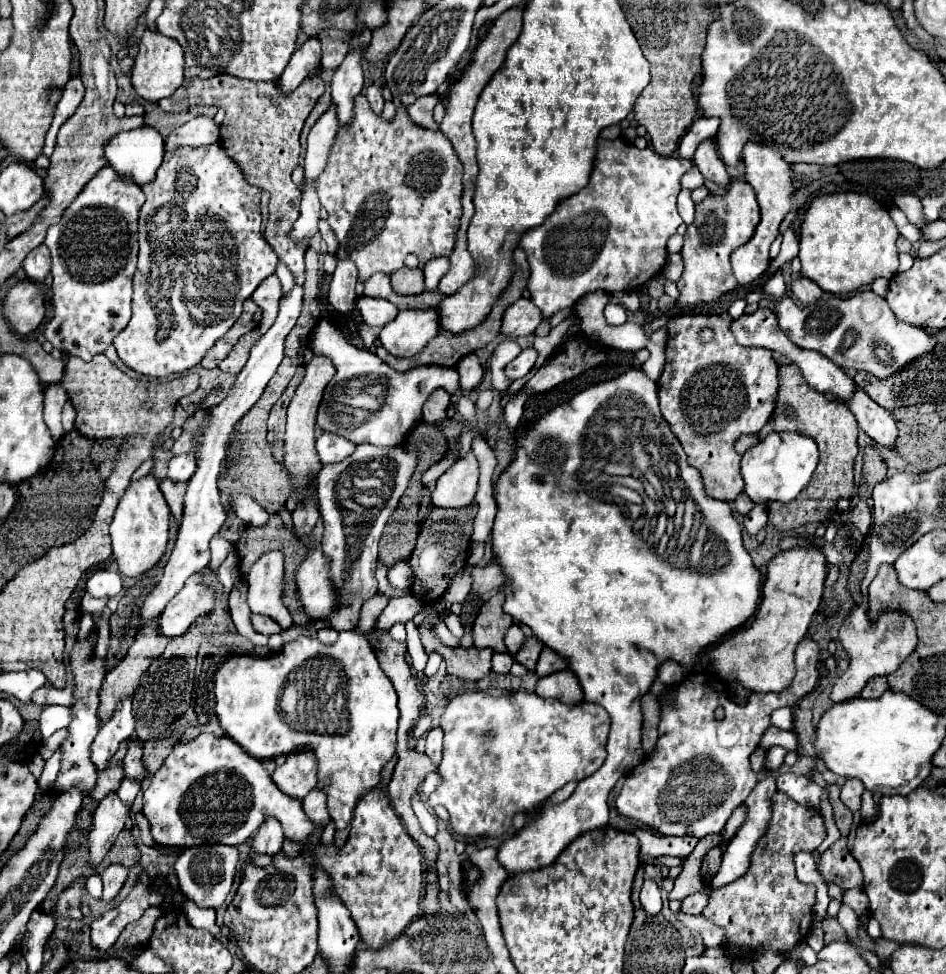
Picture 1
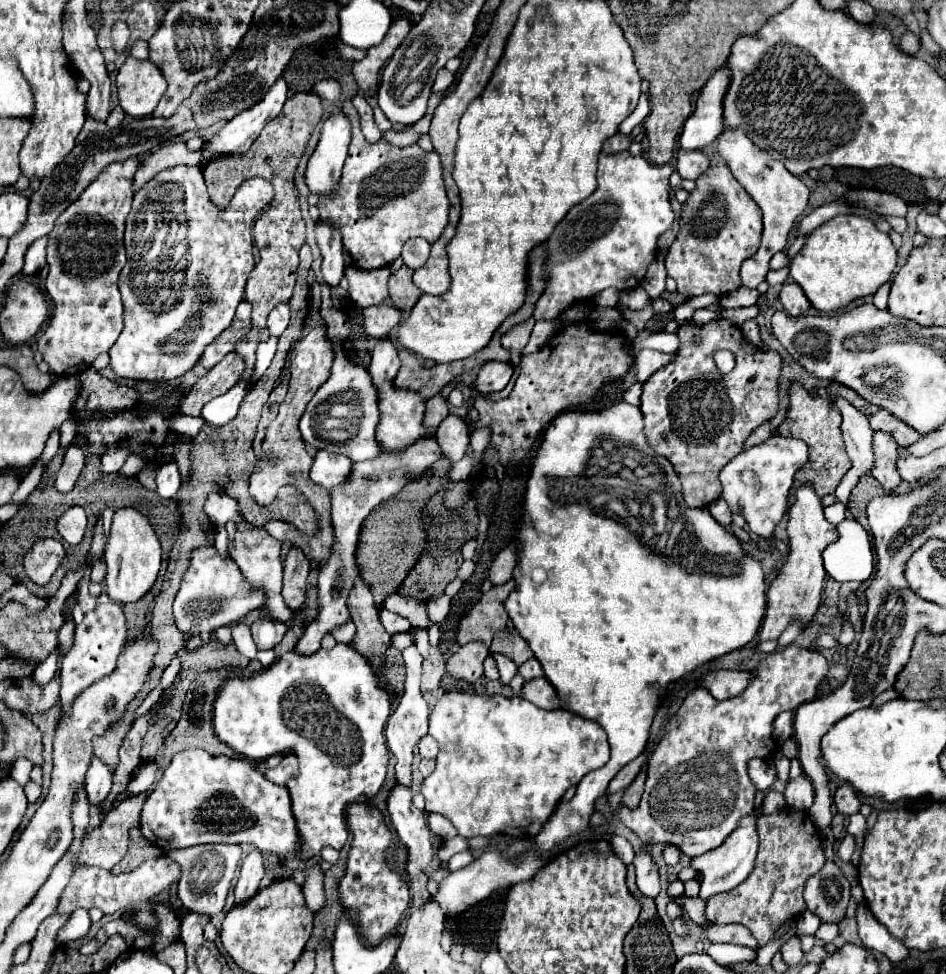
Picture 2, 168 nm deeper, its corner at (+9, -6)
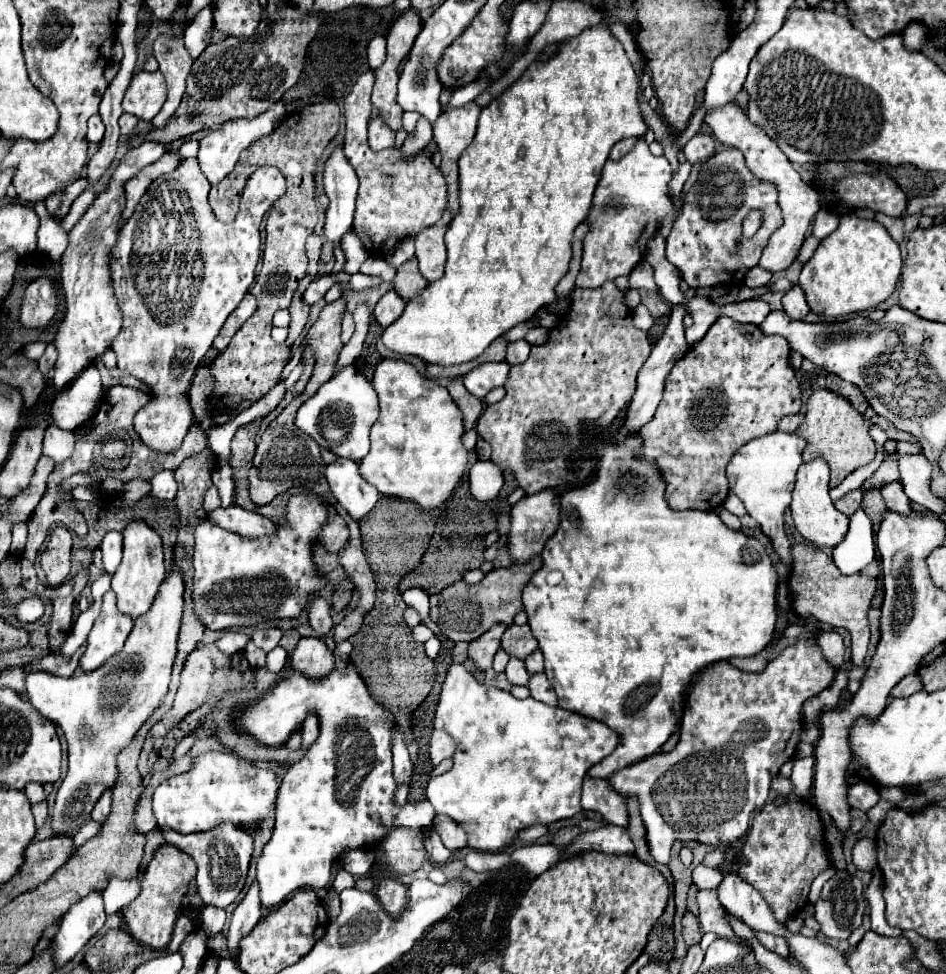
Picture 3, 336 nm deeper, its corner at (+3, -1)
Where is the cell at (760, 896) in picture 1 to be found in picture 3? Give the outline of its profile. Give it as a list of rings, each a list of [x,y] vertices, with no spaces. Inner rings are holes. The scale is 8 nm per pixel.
[[[790,801],[784,805],[764,805],[752,821],[746,843],[740,851],[740,877],[768,901],[776,921],[786,923],[806,901],[814,877],[830,867],[824,849],[824,825],[818,809],[808,801]]]

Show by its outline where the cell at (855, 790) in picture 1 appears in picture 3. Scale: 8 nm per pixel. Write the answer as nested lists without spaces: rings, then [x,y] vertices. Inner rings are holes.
[[[862,781],[862,783],[856,783],[856,785],[848,787],[848,803],[854,809],[868,811],[870,807],[874,807],[878,803],[878,799],[880,799],[878,787],[872,785],[872,783]]]

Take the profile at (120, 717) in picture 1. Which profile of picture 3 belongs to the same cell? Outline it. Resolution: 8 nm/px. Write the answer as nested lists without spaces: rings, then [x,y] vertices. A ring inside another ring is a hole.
[[[106,789],[106,791],[100,795],[100,799],[96,801],[96,805],[94,805],[94,809],[92,809],[92,819],[94,819],[94,821],[100,821],[100,823],[106,821],[108,813],[110,813],[110,803],[112,803],[110,797],[112,797],[112,793],[110,793],[110,789]]]

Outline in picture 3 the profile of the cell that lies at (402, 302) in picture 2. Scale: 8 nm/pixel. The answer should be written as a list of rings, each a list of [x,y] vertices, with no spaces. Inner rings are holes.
[[[416,257],[408,259],[398,267],[398,273],[394,277],[394,289],[404,301],[410,301],[414,295],[420,295],[426,289],[426,285],[428,281],[420,275]]]

